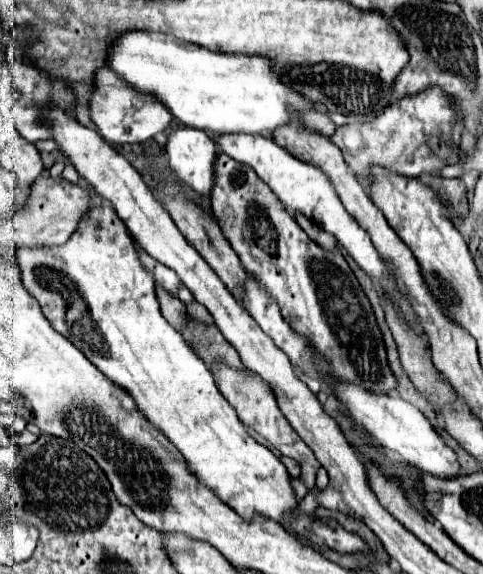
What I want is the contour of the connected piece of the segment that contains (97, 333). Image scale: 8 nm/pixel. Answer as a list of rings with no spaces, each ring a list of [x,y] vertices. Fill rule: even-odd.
[[[109,204],[91,208],[65,244],[51,248],[21,248],[17,252],[17,262],[21,266],[25,288],[39,300],[41,310],[53,328],[69,338],[87,356],[87,360],[105,374],[105,378],[137,402],[137,410],[141,410],[141,414],[145,414],[145,418],[169,438],[201,484],[211,486],[211,490],[243,518],[261,514],[281,522],[285,512],[297,508],[299,502],[281,460],[275,458],[267,446],[249,436],[233,406],[229,406],[219,392],[211,370],[201,362],[201,358],[197,358],[183,336],[163,318],[157,306],[155,282],[151,274],[143,270],[127,226],[121,218],[117,218],[117,212]]]

